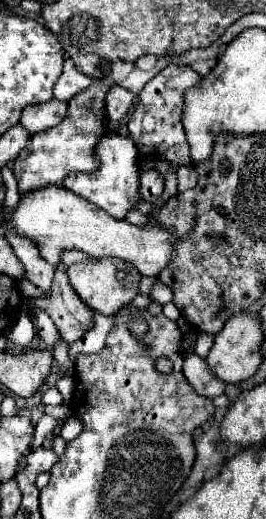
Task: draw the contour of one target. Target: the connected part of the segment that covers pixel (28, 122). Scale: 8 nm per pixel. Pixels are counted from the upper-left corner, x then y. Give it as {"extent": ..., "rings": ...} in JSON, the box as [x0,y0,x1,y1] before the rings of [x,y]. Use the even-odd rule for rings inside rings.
{"extent":[21,99,67,133],"rings":[[[51,99],[45,101],[43,105],[27,105],[27,109],[23,109],[21,113],[21,125],[29,133],[39,133],[59,125],[65,115],[67,115],[67,103]]]}

